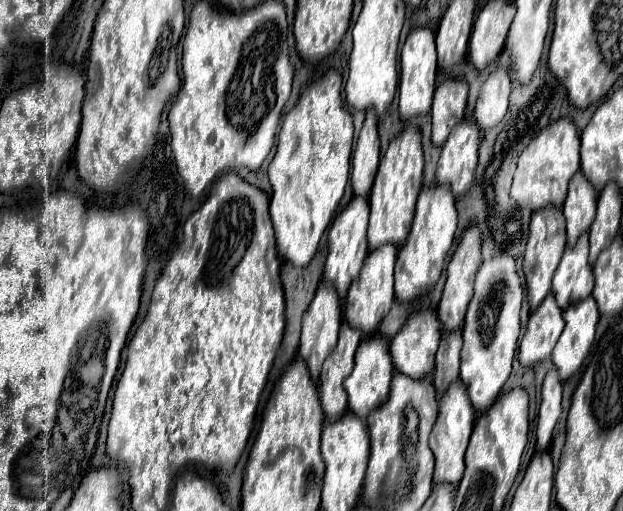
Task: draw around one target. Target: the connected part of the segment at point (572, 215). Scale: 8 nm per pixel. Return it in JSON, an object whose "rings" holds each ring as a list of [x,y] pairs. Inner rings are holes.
{"rings":[[[579,171],[569,183],[569,193],[563,205],[563,213],[567,219],[567,247],[575,245],[579,235],[589,231],[595,219],[595,209],[597,209],[597,193],[593,185]]]}

